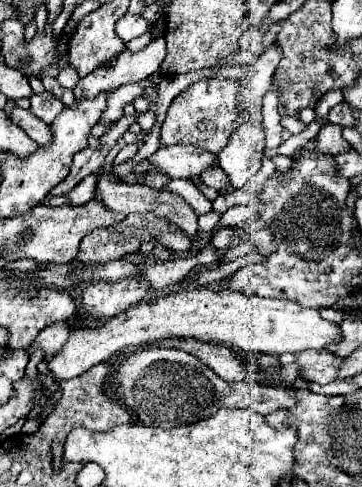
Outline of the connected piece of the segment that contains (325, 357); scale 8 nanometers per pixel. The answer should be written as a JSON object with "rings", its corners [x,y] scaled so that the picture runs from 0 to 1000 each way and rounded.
{"rings":[[[873,721],[873,729],[818,729],[818,749],[829,758],[829,770],[845,782],[867,782],[884,791],[923,782],[945,745],[950,737],[917,729],[912,721]]]}

